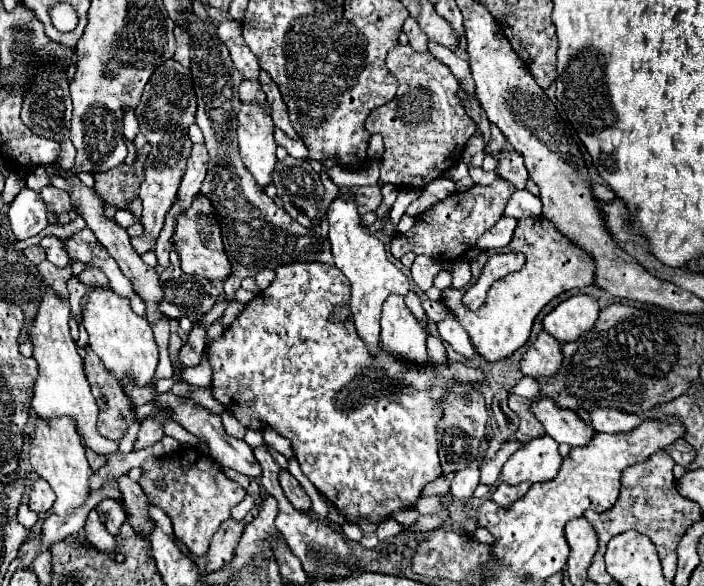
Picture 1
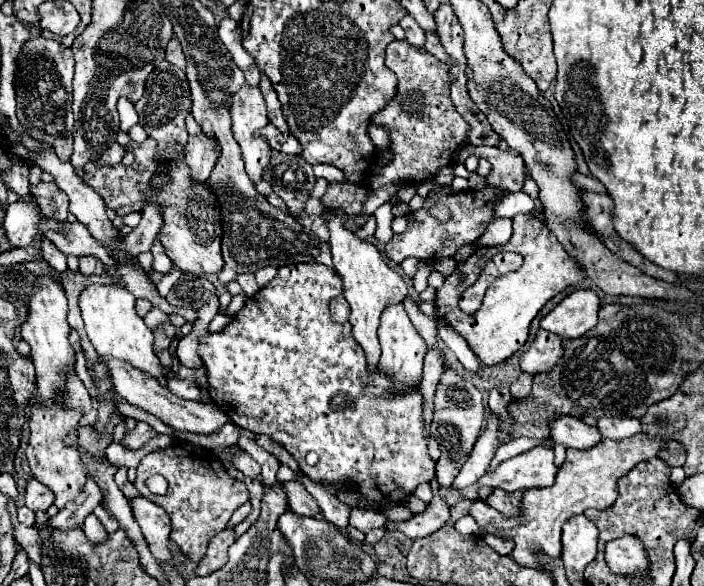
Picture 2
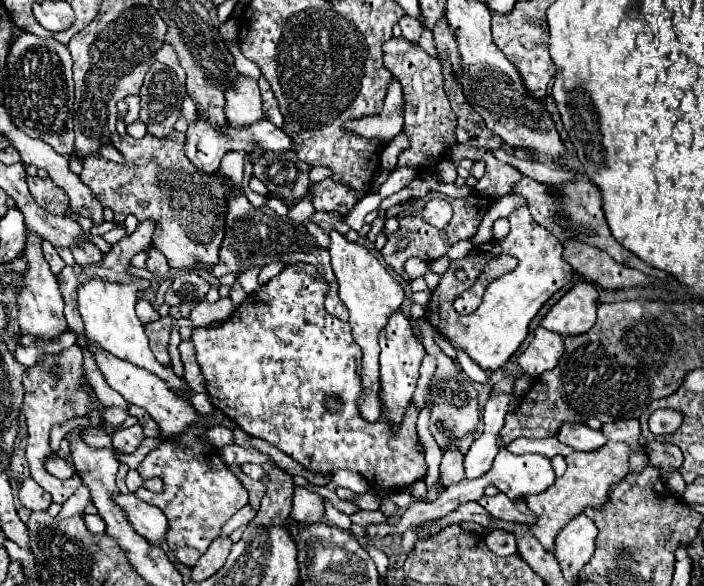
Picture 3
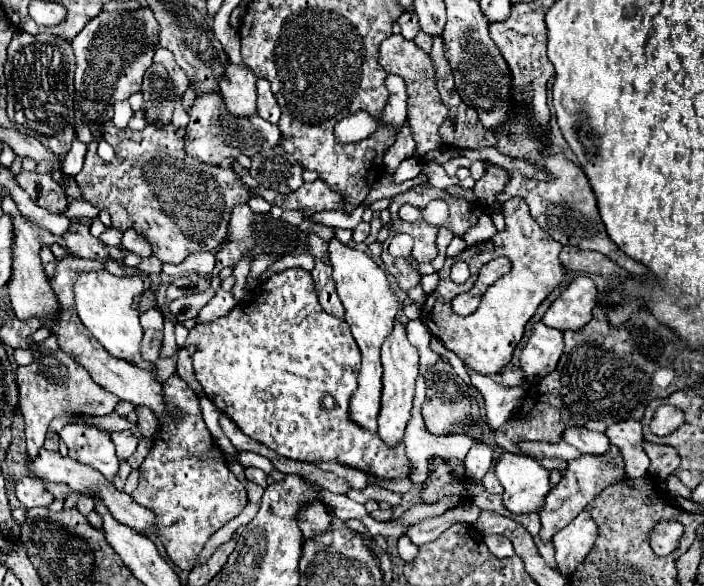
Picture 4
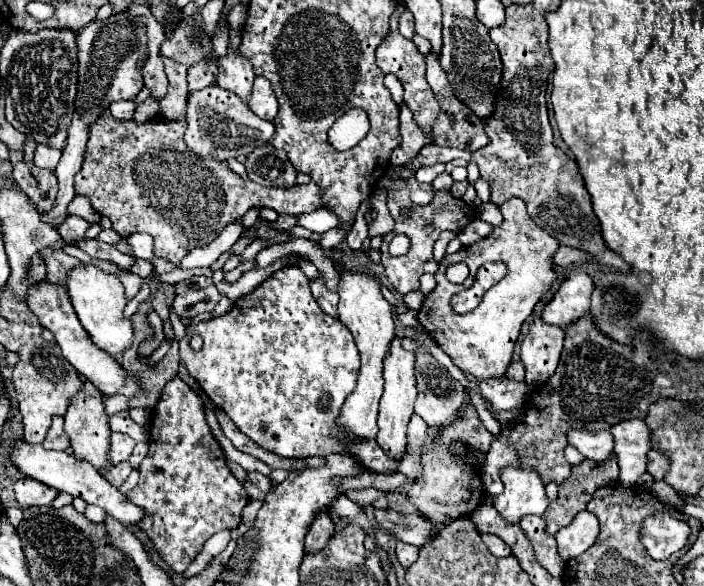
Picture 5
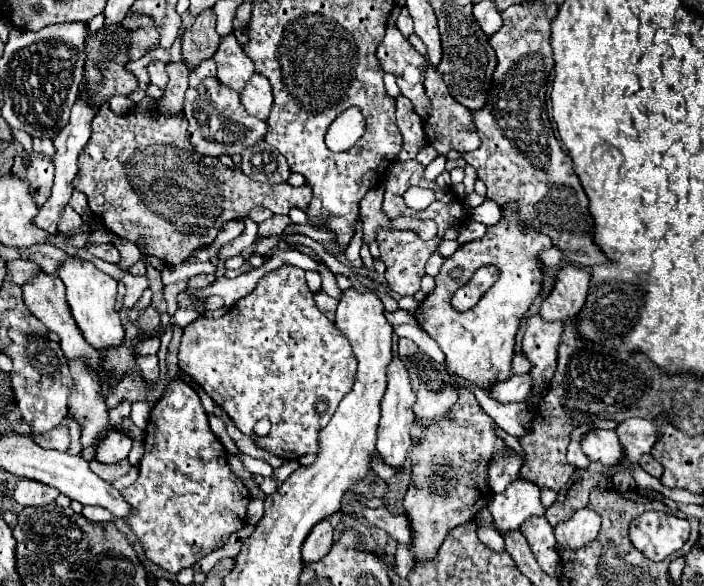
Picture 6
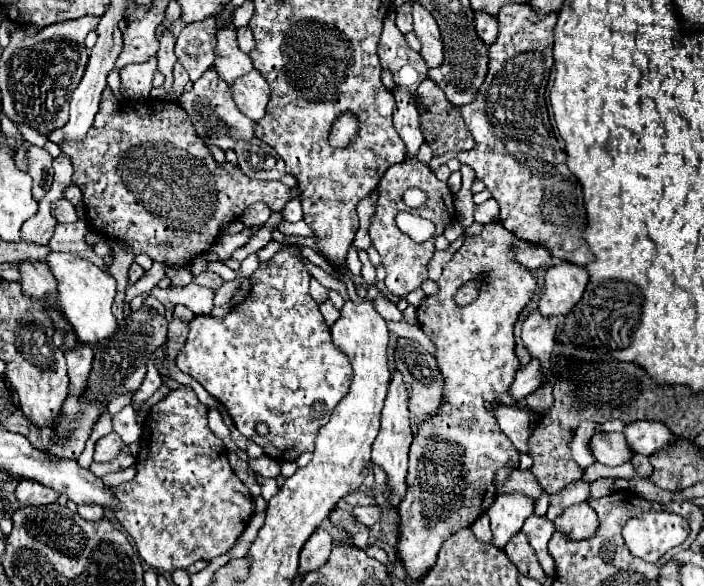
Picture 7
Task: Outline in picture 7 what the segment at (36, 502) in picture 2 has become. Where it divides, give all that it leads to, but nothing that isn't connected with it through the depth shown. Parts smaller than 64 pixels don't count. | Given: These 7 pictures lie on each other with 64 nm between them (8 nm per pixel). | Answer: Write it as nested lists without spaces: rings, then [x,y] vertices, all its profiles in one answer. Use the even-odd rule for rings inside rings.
[[[20,480],[18,488],[16,488],[16,500],[22,506],[42,506],[42,504],[52,504],[58,500],[58,492],[44,486],[44,484],[36,484],[34,480]]]

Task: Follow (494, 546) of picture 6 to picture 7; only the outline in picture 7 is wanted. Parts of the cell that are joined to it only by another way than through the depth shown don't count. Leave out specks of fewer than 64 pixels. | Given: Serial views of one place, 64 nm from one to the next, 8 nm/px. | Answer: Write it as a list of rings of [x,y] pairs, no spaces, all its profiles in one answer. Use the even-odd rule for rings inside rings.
[[[486,514],[480,516],[480,518],[472,524],[472,530],[474,530],[474,534],[478,536],[480,542],[490,544],[490,540],[492,540],[492,530],[490,530],[490,520],[488,520]]]

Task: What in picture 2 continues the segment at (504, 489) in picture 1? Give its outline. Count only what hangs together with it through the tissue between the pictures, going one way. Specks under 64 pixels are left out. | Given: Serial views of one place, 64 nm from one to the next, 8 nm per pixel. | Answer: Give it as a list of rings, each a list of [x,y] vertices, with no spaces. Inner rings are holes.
[[[496,488],[488,498],[486,502],[492,504],[492,508],[496,508],[498,512],[502,512],[504,516],[512,518],[512,516],[518,516],[520,512],[520,498],[522,498],[524,490],[516,490],[516,492],[504,492],[502,488]]]

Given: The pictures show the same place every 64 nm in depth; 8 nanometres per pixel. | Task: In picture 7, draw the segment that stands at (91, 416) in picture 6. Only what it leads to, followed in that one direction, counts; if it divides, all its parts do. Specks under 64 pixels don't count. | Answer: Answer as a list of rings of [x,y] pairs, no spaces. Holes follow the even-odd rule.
[[[86,344],[78,350],[66,352],[66,360],[68,360],[68,376],[70,376],[70,394],[82,396],[86,392],[86,386],[88,386],[88,376],[92,370],[94,352]]]

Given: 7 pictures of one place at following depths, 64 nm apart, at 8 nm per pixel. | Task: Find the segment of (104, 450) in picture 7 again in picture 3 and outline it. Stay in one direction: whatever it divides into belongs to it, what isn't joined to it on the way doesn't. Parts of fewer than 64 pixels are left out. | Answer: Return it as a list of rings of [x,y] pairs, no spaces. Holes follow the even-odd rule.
[[[138,422],[138,424],[134,424],[132,428],[116,430],[116,432],[114,432],[114,448],[130,454],[130,452],[134,452],[134,450],[140,446],[140,442],[142,442],[144,438],[146,438],[146,436],[144,436],[144,428],[142,428],[142,424]]]

